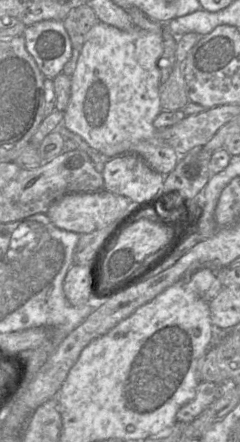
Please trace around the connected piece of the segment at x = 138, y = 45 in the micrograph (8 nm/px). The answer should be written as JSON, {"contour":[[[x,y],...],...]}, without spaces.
{"contour":[[[98,22],[87,33],[76,69],[70,76],[71,96],[62,125],[106,158],[135,154],[166,176],[176,167],[180,155],[157,139],[153,125],[162,111],[158,67],[162,52],[162,33],[138,27],[125,31]]]}

